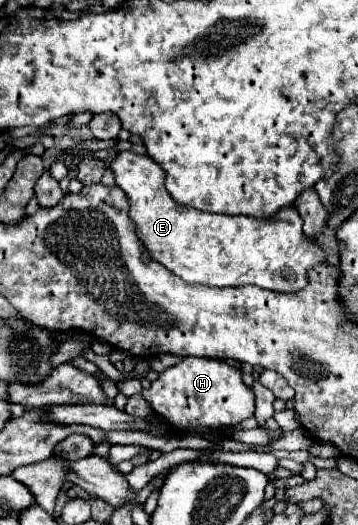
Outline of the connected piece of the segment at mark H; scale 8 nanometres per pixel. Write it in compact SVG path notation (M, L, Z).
M186 357L182 363L160 373L150 389L142 391L142 397L152 405L154 413L168 421L168 425L182 431L196 431L202 427L234 427L254 415L252 389L244 385L236 367L230 367L218 359Z

